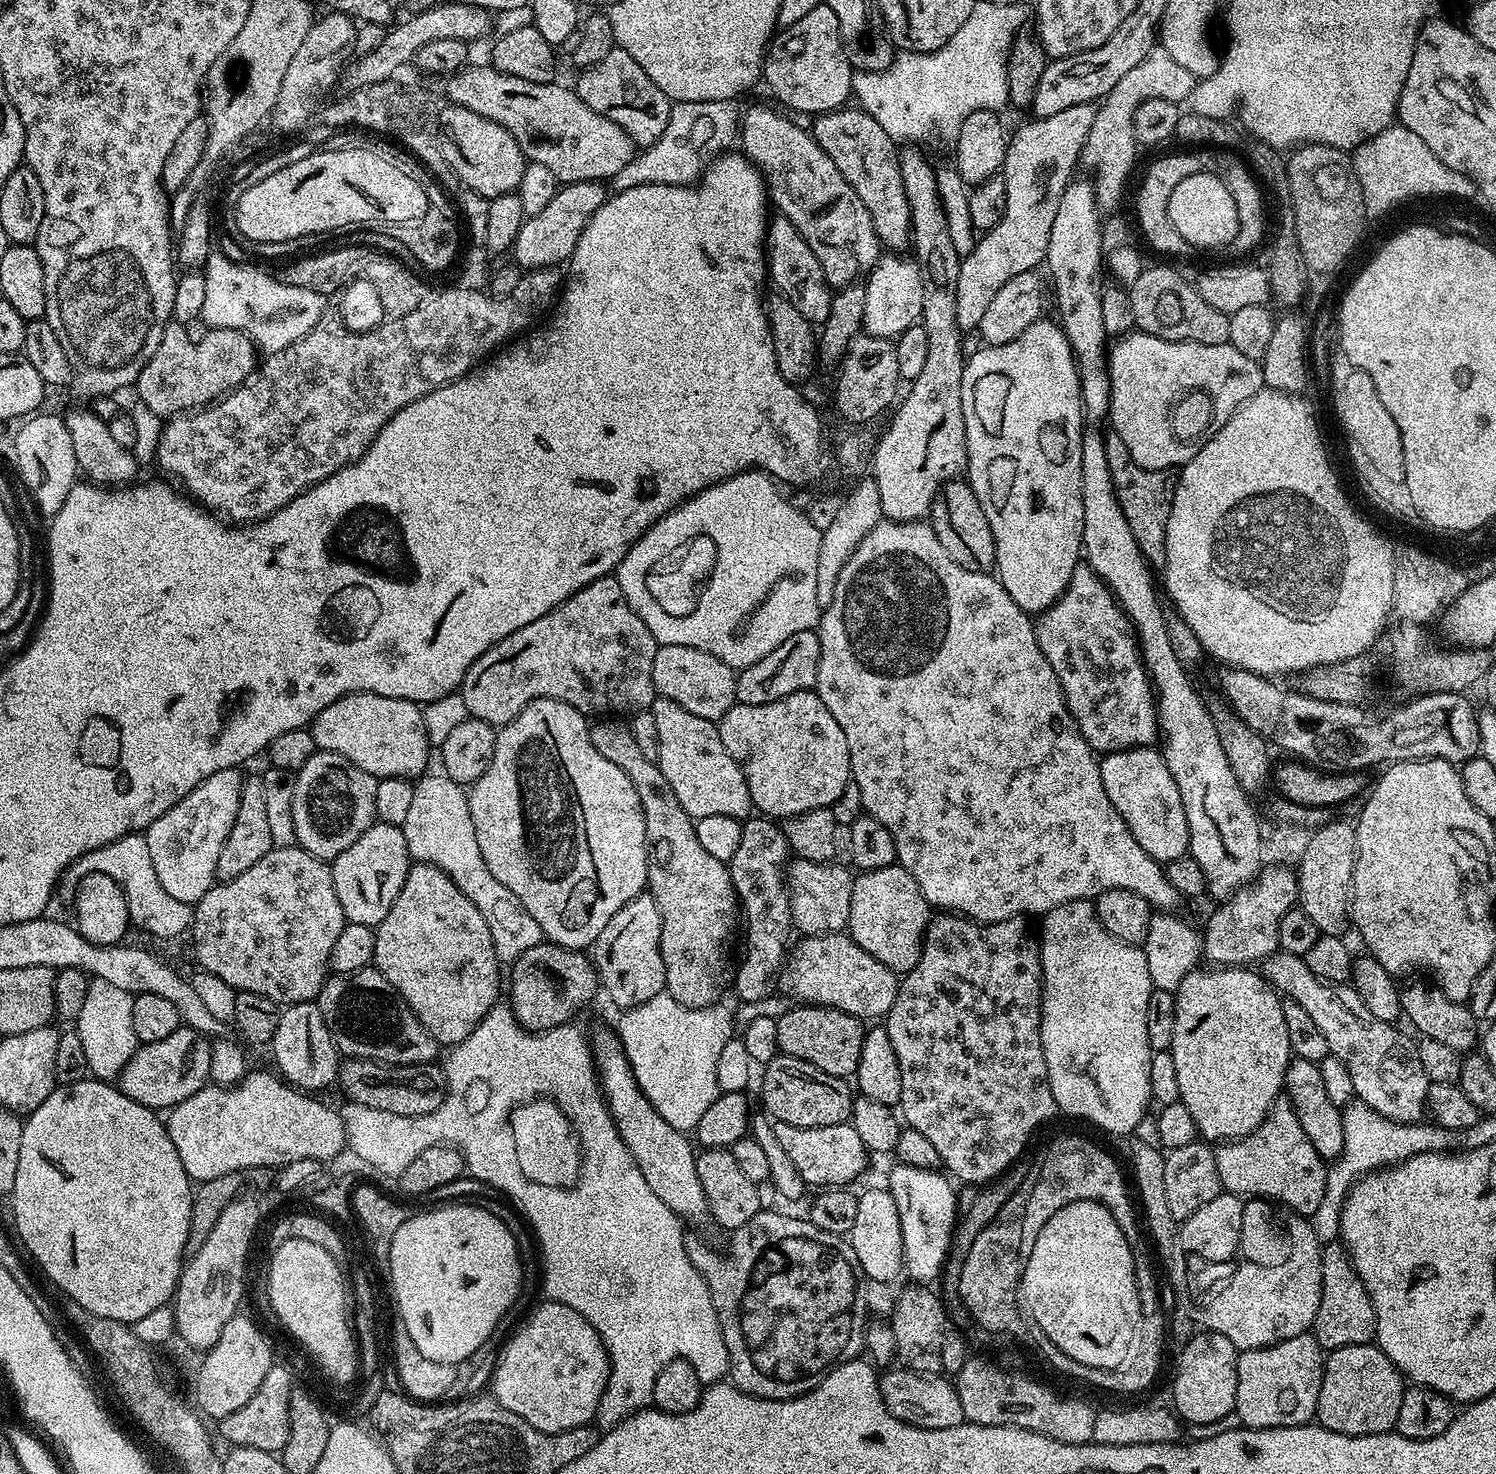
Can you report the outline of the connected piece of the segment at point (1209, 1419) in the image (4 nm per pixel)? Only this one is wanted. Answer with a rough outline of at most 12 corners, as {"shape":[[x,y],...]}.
{"shape":[[1197,1331],[1179,1349],[1174,1411],[1216,1424],[1236,1411],[1238,1349]]}

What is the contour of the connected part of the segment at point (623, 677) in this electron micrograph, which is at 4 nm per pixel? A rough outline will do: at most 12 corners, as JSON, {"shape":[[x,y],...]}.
{"shape":[[609,574],[466,670],[471,719],[651,709],[656,639]]}

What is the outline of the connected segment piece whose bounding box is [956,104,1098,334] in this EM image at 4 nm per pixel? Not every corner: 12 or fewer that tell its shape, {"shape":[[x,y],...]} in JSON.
{"shape":[[1096,104],[1011,133],[1006,210],[960,262],[956,327],[1047,261]]}

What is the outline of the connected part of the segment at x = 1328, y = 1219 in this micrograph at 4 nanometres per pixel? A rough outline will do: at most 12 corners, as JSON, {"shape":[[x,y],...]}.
{"shape":[[1359,1102],[1343,1109],[1344,1153],[1310,1217],[1339,1237],[1348,1191],[1369,1172],[1461,1147],[1432,1122],[1399,1124]]}

